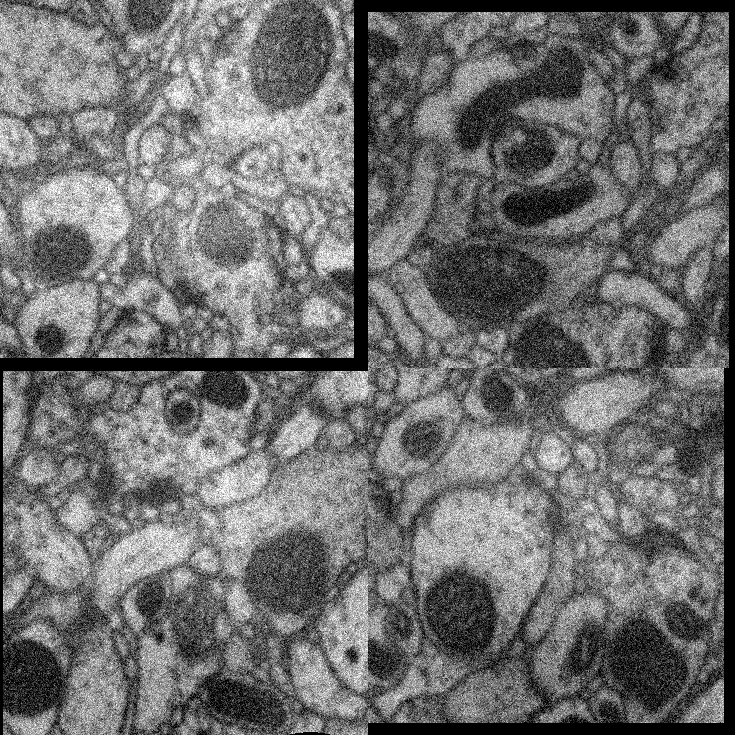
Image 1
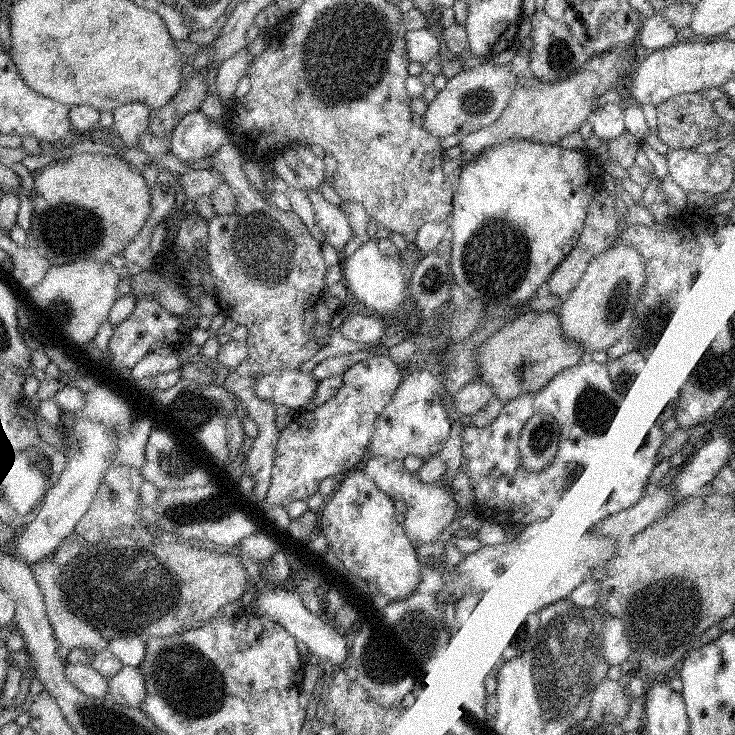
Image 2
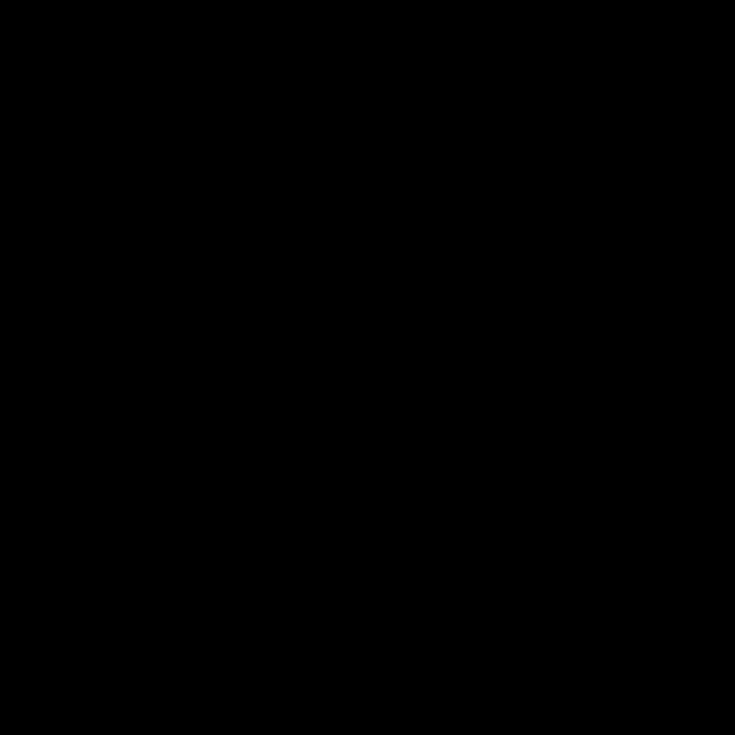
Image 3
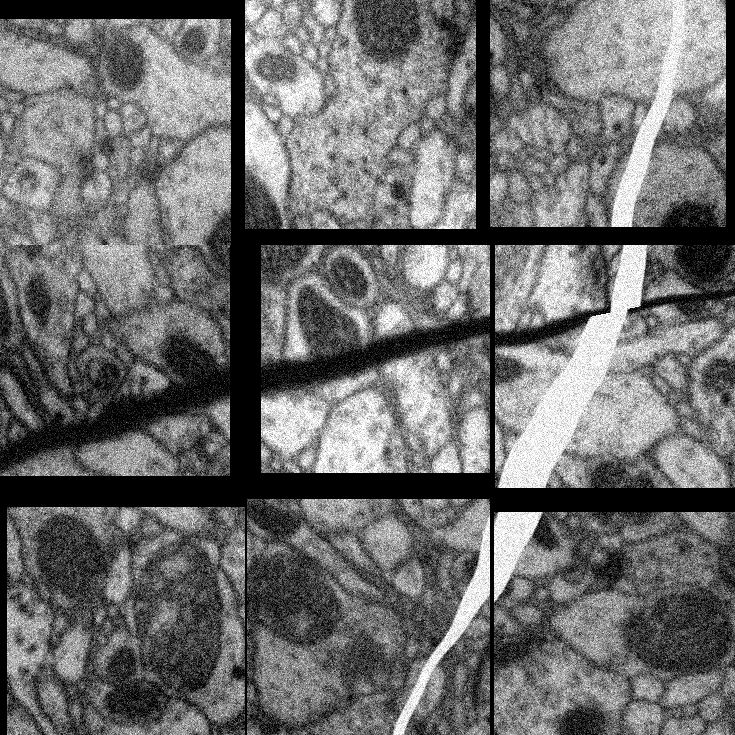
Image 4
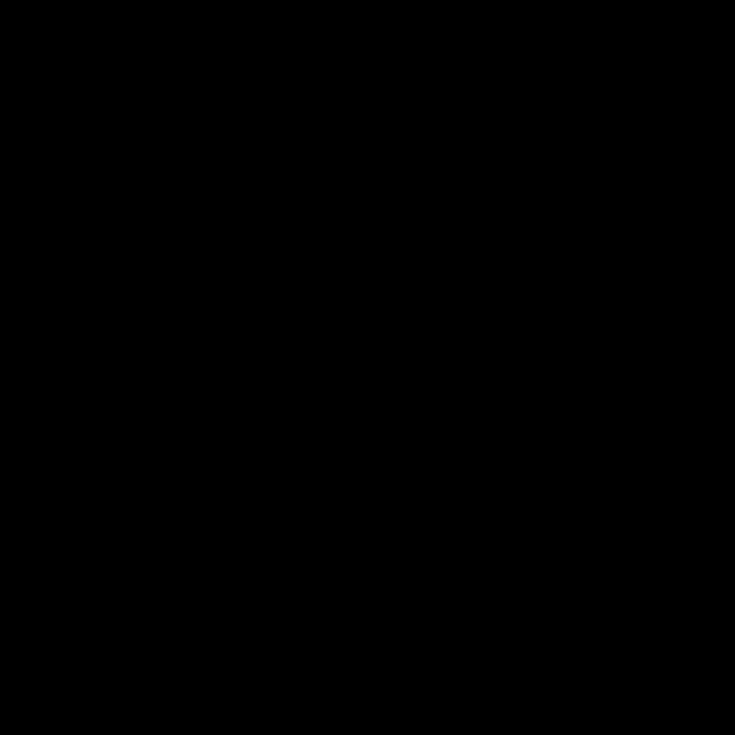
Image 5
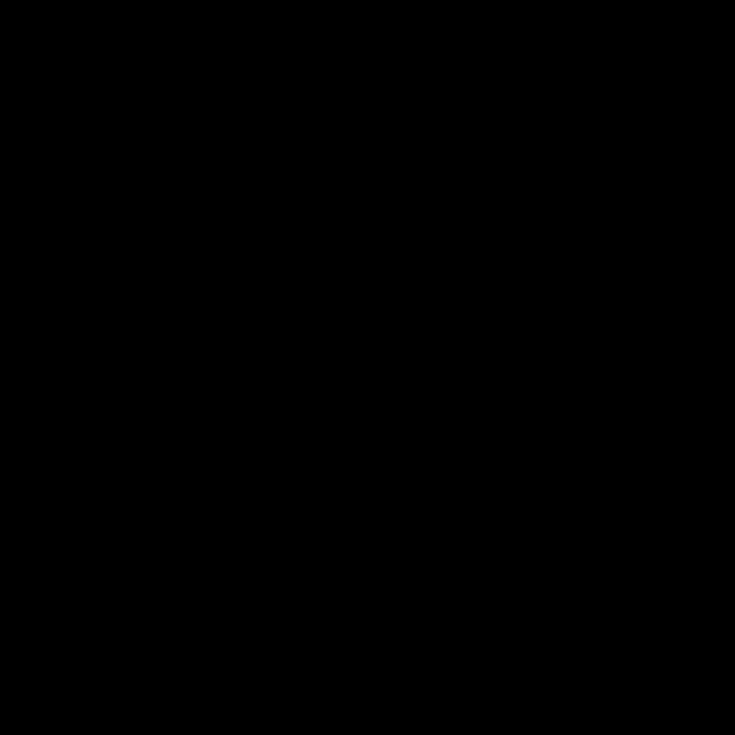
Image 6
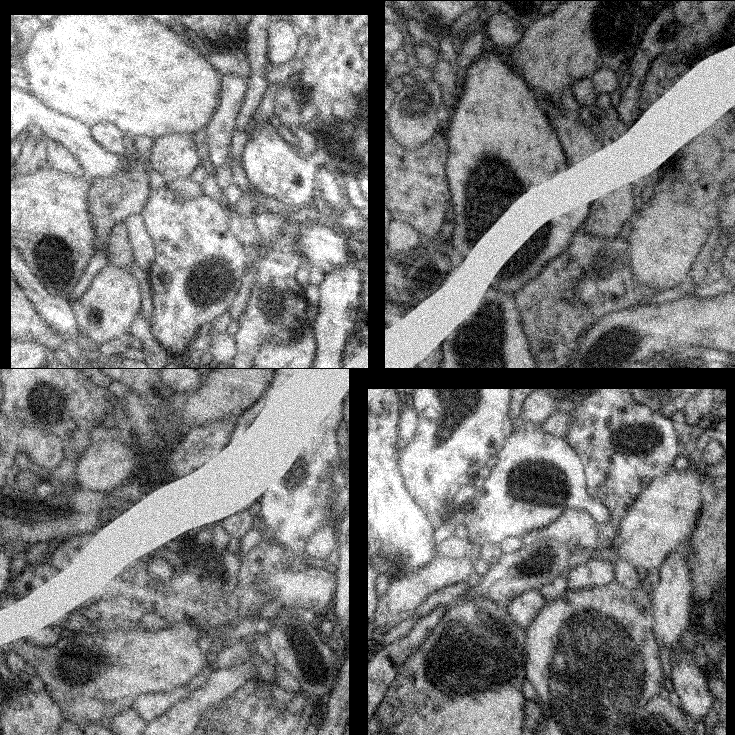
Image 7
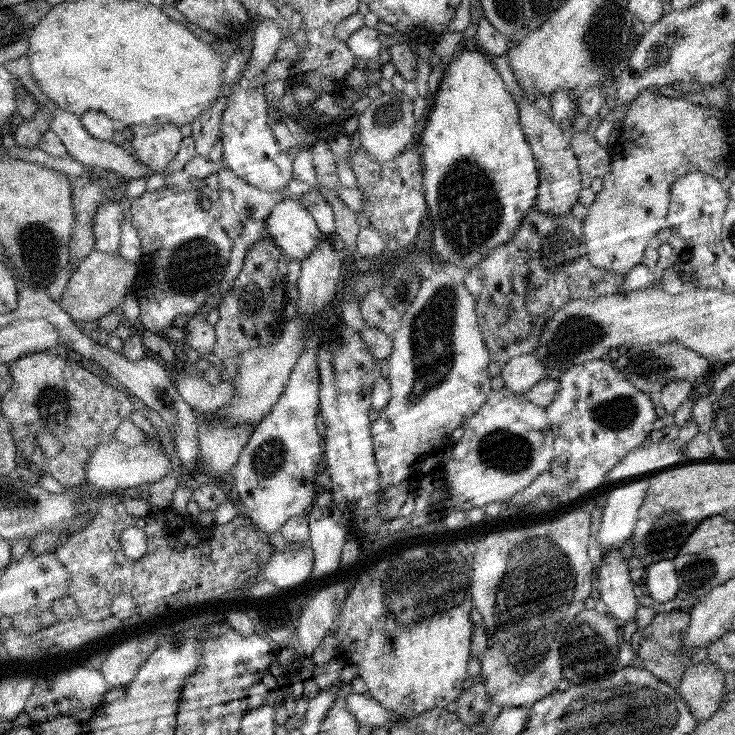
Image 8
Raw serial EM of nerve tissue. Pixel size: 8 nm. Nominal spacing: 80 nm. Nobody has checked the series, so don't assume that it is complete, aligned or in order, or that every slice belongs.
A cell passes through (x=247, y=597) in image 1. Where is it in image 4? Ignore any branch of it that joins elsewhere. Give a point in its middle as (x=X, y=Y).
(x=118, y=586)

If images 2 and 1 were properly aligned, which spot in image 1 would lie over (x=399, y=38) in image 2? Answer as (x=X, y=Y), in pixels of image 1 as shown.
(x=335, y=25)

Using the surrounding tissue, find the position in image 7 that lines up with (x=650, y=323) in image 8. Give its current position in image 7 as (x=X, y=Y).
(x=698, y=327)

